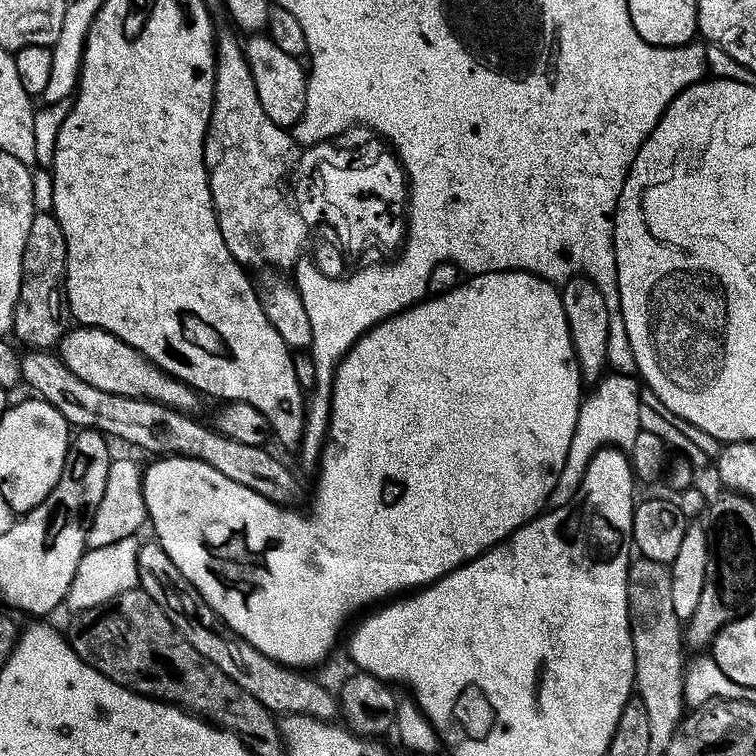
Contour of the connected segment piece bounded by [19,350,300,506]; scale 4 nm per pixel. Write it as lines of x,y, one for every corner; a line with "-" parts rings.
51,351
24,355
19,357
20,380
28,383
39,399
52,404
54,410
58,410
58,414
62,414
64,421
73,429
93,428
95,432
103,432
105,437
117,436
144,452
153,452
151,455
156,458
185,456
191,460
201,460
206,462
206,466
218,470
218,474
230,478
230,482
238,482
238,486
254,490
254,494
260,494
272,504
284,506
299,498
299,482
292,477
291,470
282,461
275,460
267,452
267,447
234,442
211,427
208,429
195,424
189,415
173,412
149,400
131,400
125,396
106,394
70,374
68,367

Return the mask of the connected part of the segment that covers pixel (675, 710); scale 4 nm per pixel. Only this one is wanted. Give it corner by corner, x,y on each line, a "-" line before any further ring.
640,556
628,566
628,621
634,646
636,671
635,695
646,706
650,717
650,738
653,753
663,753
676,728
686,715
684,702
684,671
686,669
686,641
682,635
682,622
674,614
670,594
670,567
662,562

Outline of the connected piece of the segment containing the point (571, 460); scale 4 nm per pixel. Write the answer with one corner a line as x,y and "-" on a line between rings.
626,374
603,375
594,385
594,390
581,401
578,422
575,423
574,435
570,440
570,449
567,451
566,463
559,474
558,482
551,491
547,502
549,509
560,508
572,499
575,499
578,486
584,477
586,466
592,457
604,447
613,446
621,451
631,451
634,441
642,431
638,410
642,403
641,385
633,376

